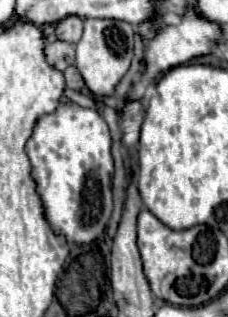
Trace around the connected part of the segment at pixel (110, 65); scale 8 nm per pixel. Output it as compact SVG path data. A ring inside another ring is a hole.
M90 18L84 20L84 34L76 44L76 66L84 76L88 90L96 96L114 94L114 86L128 72L134 56L134 30L132 24L124 20Z

